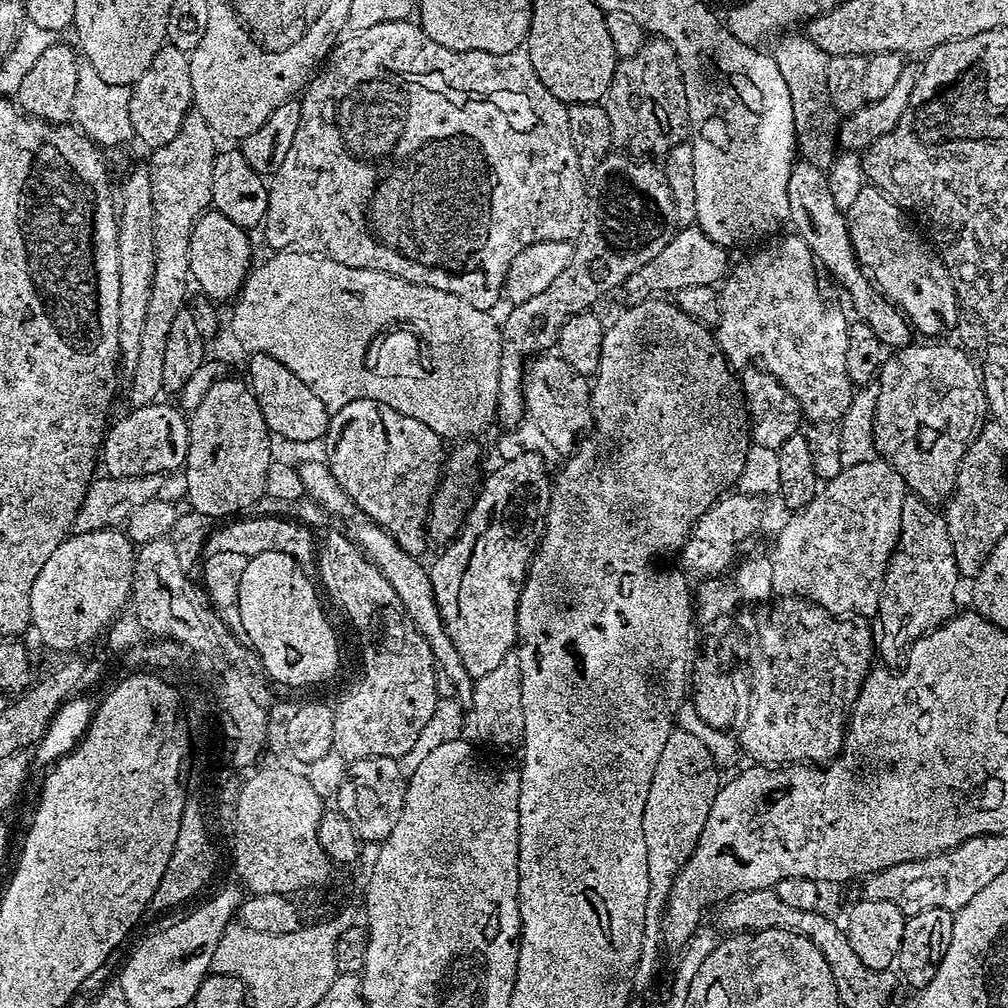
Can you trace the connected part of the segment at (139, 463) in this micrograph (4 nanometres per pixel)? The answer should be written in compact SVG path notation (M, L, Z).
M164 403L132 408L107 429L102 441L102 468L107 475L149 476L183 469L188 457L189 417L175 403Z

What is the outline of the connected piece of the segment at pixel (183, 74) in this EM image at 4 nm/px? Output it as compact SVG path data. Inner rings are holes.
M164 43L156 51L150 66L131 85L130 126L132 135L138 141L148 144L149 149L166 146L178 134L186 114L193 107L192 83L190 82L189 53L178 50L178 46Z

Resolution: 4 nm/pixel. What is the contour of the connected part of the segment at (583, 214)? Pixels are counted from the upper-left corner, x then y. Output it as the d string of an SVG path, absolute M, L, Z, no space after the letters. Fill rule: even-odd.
M411 19L375 24L370 26L370 30L345 35L337 43L299 97L301 118L298 130L294 133L294 140L286 153L286 158L282 161L281 168L270 176L268 205L262 233L264 232L264 240L272 247L273 253L313 252L315 256L328 256L334 262L342 262L342 266L378 270L402 278L406 282L429 284L440 290L446 290L470 302L470 306L478 306L478 310L486 312L495 309L495 304L502 300L510 262L518 258L522 249L547 240L575 241L579 237L584 228L584 219L588 216L586 173L578 162L574 142L570 142L568 105L554 98L554 94L550 94L550 90L542 86L530 62L530 54L523 47L510 50L506 54L490 54L478 50L464 52L470 64L474 62L474 66L478 66L478 74L484 74L482 90L484 98L488 98L488 104L472 104L472 108L466 110L464 114L462 114L462 100L466 100L466 84L464 84L464 94L462 88L454 86L454 82L444 84L442 90L432 86L428 88L420 80L414 80L418 74L402 72L402 70L412 70L412 66L414 70L418 70L420 62L426 62L428 56L432 56L432 52L436 54L434 38L426 35L419 23Z

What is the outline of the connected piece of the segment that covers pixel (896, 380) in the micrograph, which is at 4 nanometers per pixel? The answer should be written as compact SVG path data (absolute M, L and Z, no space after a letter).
M913 342L897 348L885 359L878 375L877 409L874 411L873 441L877 453L902 474L907 491L928 504L940 506L956 489L960 459L968 443L980 431L988 412L981 373L963 347L944 342Z

